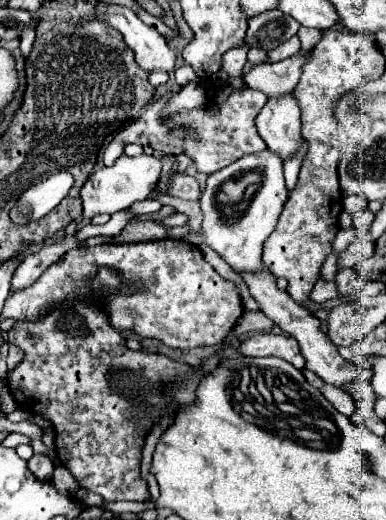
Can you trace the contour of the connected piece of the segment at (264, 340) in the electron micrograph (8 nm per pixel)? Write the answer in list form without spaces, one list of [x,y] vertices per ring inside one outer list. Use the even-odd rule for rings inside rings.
[[[253,334],[241,342],[237,352],[241,352],[243,356],[277,356],[277,358],[291,362],[299,370],[305,368],[305,360],[301,356],[299,344],[291,336]]]

